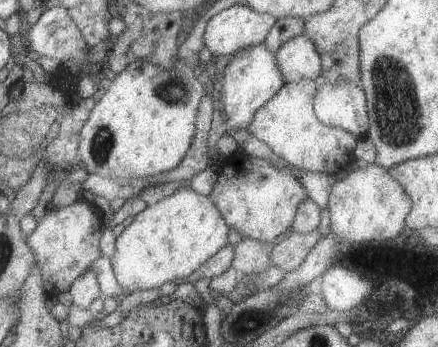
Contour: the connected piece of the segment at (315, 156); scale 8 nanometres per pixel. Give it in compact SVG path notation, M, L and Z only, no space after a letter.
M302 79L297 83L284 82L280 90L256 111L248 127L234 129L228 134L240 145L255 136L258 140L266 142L275 154L296 169L336 175L356 159L355 146L358 138L349 130L319 122L313 107L316 93L317 84L313 80Z

